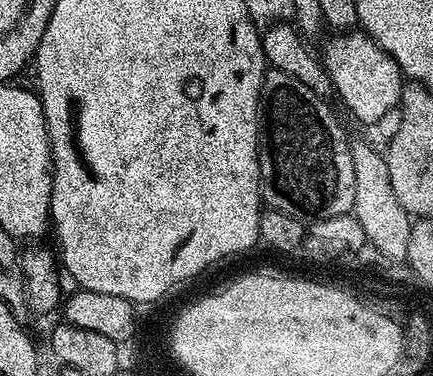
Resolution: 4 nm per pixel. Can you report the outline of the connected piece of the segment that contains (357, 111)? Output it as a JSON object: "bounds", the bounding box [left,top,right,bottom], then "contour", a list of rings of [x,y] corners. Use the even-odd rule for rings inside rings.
{"bounds":[320,30,404,124],"contour":[[[361,30],[331,36],[334,37],[320,52],[320,59],[334,84],[337,99],[342,99],[347,110],[362,124],[374,124],[384,119],[393,108],[395,111],[402,99],[404,77],[389,52]]]}

